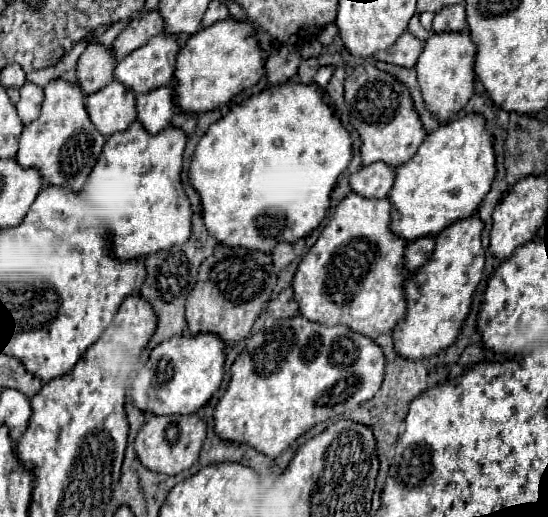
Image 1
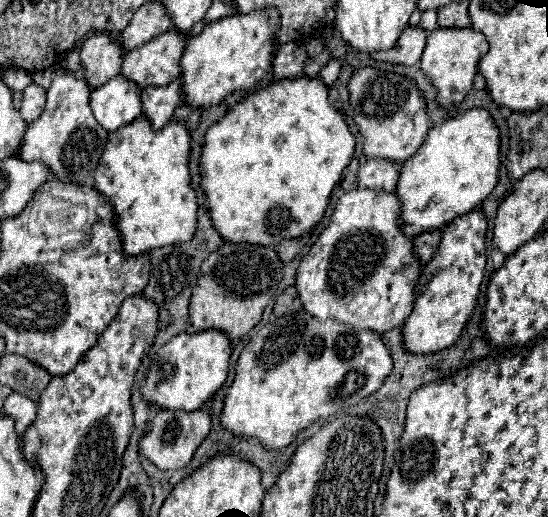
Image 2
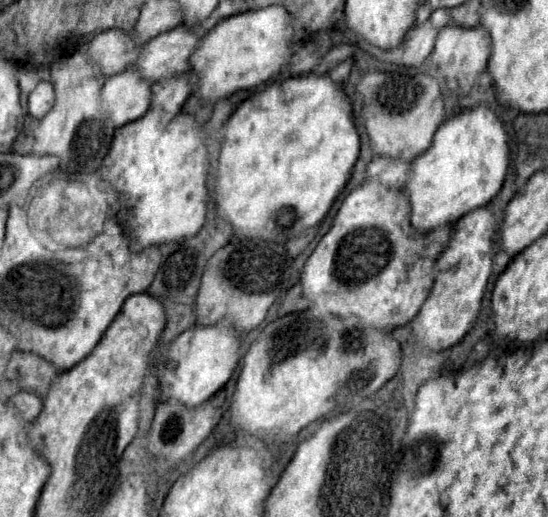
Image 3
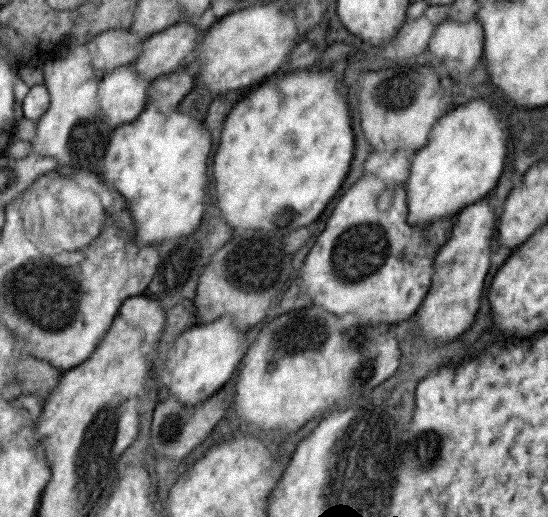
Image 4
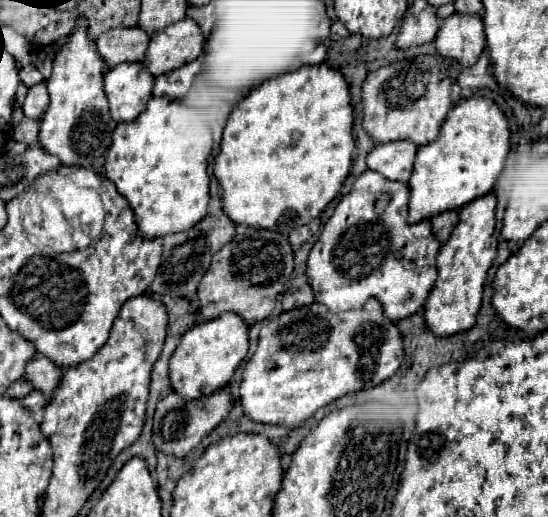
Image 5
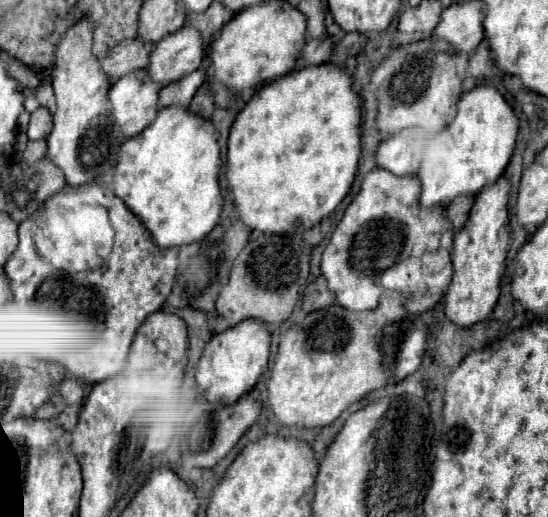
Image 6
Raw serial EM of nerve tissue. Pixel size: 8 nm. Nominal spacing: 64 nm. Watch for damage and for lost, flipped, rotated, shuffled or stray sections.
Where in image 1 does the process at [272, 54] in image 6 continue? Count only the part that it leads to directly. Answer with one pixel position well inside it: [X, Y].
[215, 64]

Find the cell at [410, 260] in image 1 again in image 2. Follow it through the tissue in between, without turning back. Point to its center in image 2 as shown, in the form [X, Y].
[427, 244]

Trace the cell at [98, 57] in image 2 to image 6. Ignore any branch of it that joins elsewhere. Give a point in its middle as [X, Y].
[132, 54]

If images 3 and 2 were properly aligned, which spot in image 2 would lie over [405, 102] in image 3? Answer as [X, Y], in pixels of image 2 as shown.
[399, 101]

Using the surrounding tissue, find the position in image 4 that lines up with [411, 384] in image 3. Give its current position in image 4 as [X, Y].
[409, 382]

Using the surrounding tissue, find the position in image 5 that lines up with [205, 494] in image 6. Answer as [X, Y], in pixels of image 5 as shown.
[175, 482]

